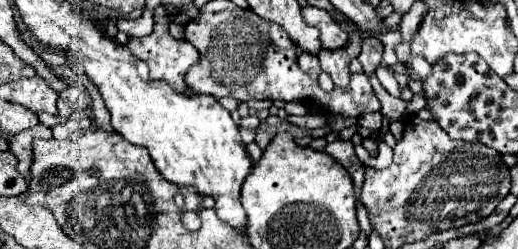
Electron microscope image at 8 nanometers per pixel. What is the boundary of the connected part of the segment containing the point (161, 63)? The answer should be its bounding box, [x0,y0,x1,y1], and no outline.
[131,35,199,91]

